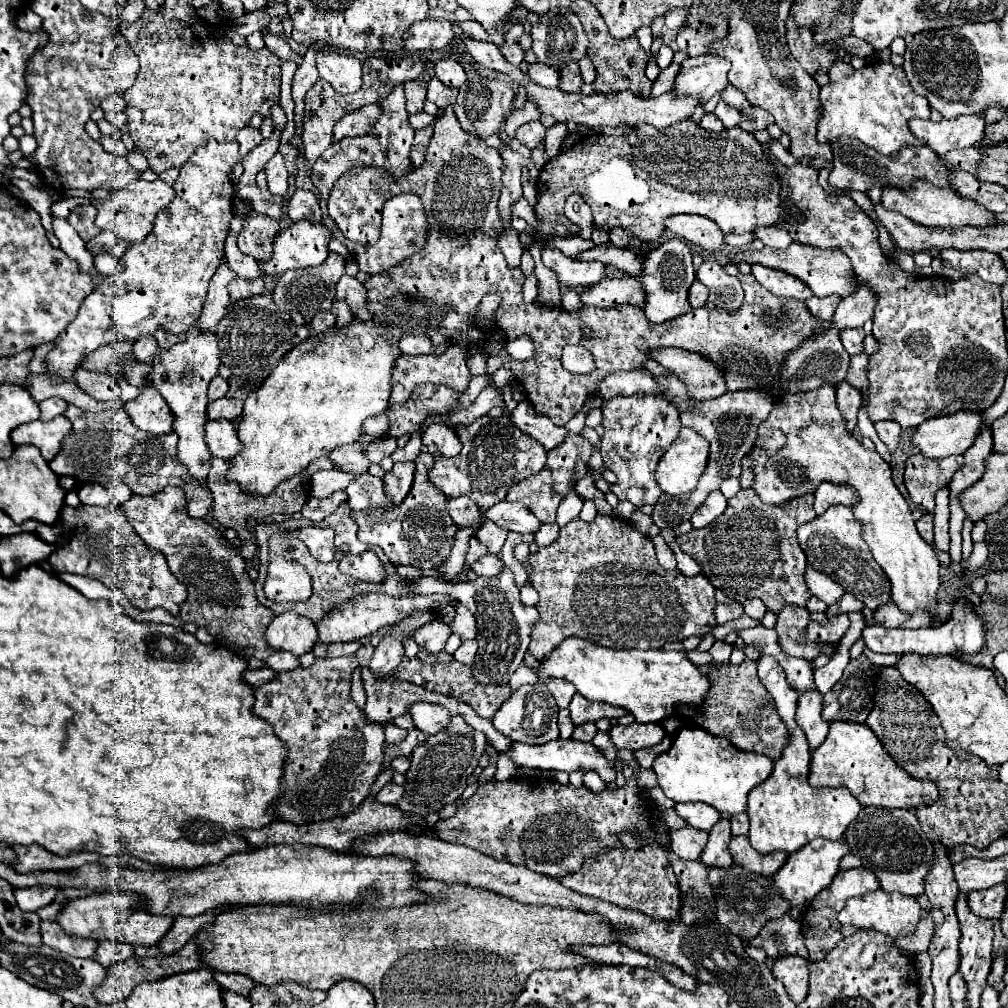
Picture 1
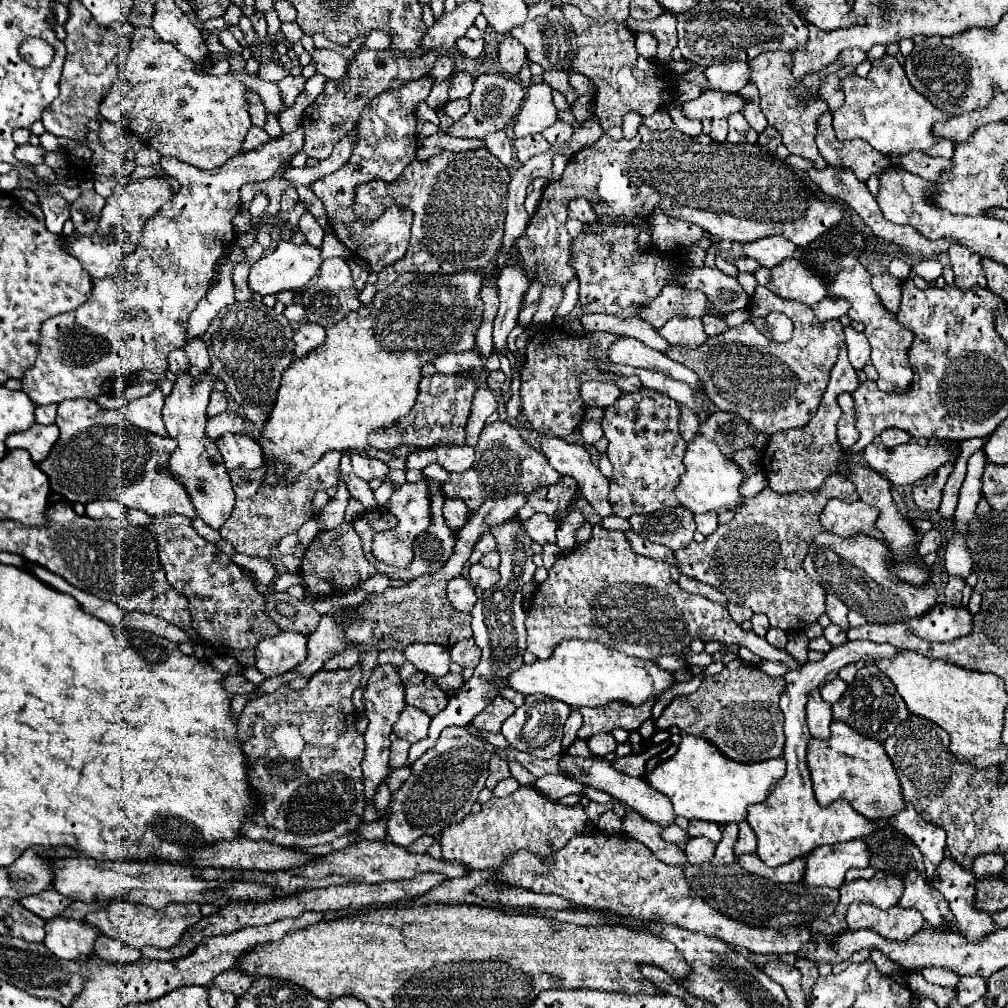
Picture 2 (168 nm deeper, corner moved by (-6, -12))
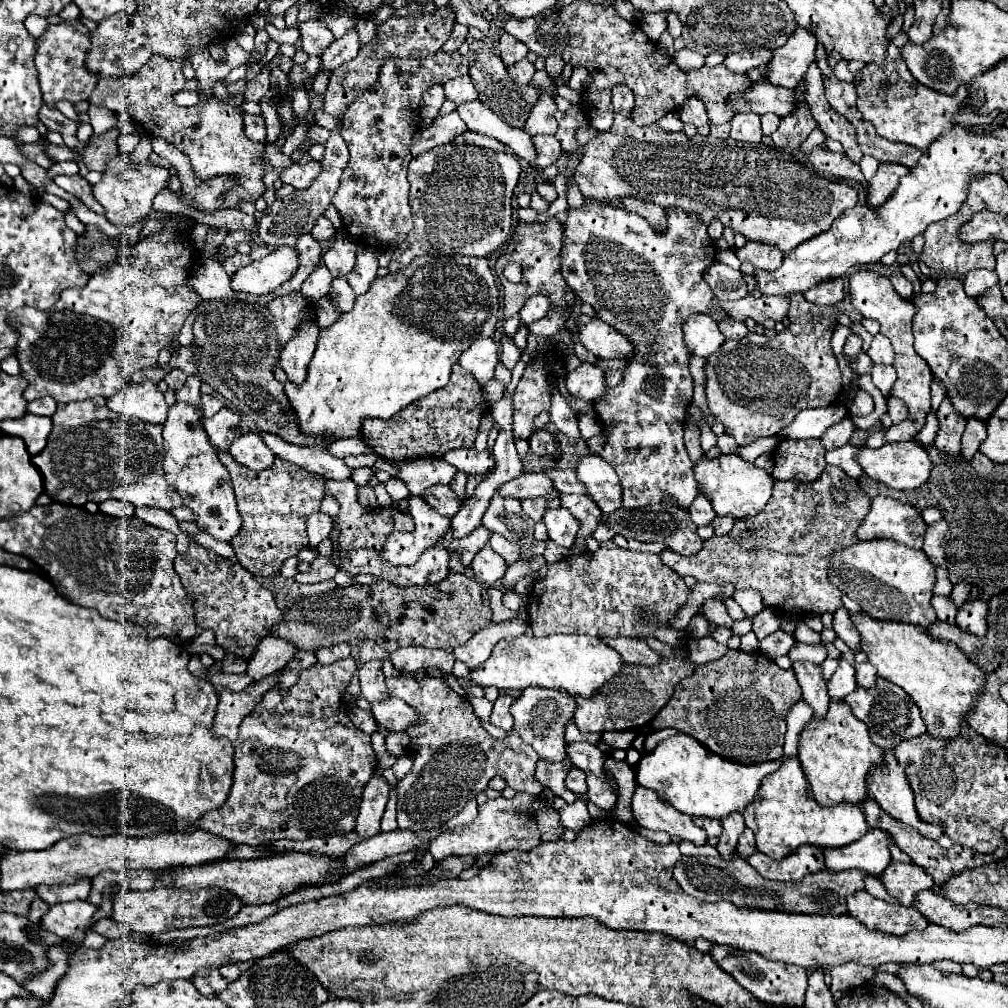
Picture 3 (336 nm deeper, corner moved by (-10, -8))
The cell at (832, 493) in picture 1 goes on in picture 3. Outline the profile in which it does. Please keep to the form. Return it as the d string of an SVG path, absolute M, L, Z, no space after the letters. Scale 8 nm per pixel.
M878 495L872 499L868 515L856 529L858 539L892 539L912 549L922 549L924 529L920 513L906 503Z

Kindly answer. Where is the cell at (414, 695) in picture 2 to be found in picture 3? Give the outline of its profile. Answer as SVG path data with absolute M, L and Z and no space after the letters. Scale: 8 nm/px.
M408 675L388 677L386 679L390 697L400 697L414 709L418 709L420 723L410 727L410 755L414 755L414 765L410 773L398 783L398 829L410 829L414 833L438 827L458 815L462 807L482 793L488 787L488 781L494 775L502 775L514 791L528 791L530 795L540 795L542 785L538 783L534 771L538 763L538 753L520 741L517 731L510 730L510 741L492 739L478 717L472 711L472 705L460 699L444 679L424 677L414 679Z

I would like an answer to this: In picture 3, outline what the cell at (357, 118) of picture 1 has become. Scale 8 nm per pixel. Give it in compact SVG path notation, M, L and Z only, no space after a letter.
M308 161L306 165L294 163L292 167L288 167L280 173L280 179L282 179L282 183L292 185L296 189L306 189L312 185L312 181L318 177L320 171L322 171L320 161Z

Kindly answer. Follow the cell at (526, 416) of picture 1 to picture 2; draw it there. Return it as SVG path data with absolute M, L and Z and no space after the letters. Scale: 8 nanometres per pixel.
M550 435L542 437L542 451L550 465L566 477L574 477L580 495L592 505L600 517L612 515L608 501L608 479L592 463L590 453L580 443L566 443Z

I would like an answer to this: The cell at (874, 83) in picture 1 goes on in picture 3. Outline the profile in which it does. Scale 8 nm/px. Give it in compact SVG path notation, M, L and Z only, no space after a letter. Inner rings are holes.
M890 43L886 51L886 61L882 67L876 63L866 65L862 71L862 79L856 79L858 103L856 109L862 113L864 121L870 121L876 133L888 141L900 141L906 145L914 145L918 149L926 149L938 135L950 131L954 125L964 128L986 127L996 119L998 113L980 115L976 109L982 106L982 91L969 92L967 85L958 88L955 95L942 95L924 85L918 85L906 63L902 61L900 49ZM969 97L969 104L967 98Z

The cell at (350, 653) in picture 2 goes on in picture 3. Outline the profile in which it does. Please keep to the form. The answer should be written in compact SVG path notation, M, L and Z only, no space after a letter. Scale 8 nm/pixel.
M340 643L340 645L334 645L334 647L322 647L322 649L316 651L316 657L318 657L318 663L322 663L322 665L336 663L340 659L350 657L350 645Z

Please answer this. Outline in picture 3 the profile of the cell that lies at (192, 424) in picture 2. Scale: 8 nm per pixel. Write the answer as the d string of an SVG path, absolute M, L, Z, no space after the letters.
M176 401L164 423L164 475L170 485L178 489L184 499L184 505L194 511L196 525L210 533L214 539L230 541L242 525L242 517L236 507L236 497L232 489L232 479L228 469L220 463L214 445L208 439L208 433L202 427L202 411Z

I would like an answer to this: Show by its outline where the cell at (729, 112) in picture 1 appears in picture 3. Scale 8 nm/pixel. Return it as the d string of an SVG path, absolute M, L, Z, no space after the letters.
M754 113L734 115L734 119L730 121L730 137L736 141L760 143L760 139L762 139L760 115L754 115Z

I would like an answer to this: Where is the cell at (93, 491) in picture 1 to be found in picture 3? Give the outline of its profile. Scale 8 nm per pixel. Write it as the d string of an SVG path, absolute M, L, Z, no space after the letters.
M108 499L98 503L98 509L106 515L114 515L114 517L130 517L134 515L134 505L130 505L128 501L118 501L118 499Z

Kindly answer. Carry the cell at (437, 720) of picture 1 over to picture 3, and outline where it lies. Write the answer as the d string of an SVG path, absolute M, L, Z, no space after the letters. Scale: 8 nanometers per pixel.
M386 699L380 703L372 703L374 719L390 729L390 731L406 731L410 725L418 723L418 713L402 699Z

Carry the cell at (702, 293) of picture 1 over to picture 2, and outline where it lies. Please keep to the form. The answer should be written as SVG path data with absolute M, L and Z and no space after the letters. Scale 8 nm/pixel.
M712 315L704 317L702 321L704 321L704 329L706 329L706 333L708 333L710 337L714 337L714 335L722 335L724 329L728 329L728 325L726 325L724 321L720 321L720 319L712 317Z

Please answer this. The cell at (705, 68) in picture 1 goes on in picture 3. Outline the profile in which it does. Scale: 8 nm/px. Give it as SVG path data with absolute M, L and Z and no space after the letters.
M758 49L758 51L740 51L734 55L726 55L724 65L726 69L730 69L732 73L748 73L750 69L760 67L762 63L766 65L772 57L772 51L768 49Z

